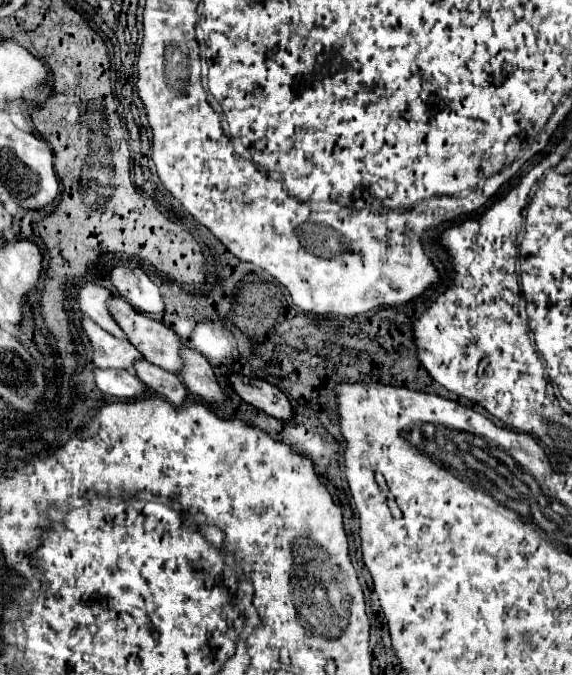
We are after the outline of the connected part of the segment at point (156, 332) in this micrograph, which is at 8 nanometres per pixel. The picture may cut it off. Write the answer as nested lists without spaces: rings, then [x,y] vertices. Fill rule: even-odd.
[[[114,295],[114,297],[108,299],[108,309],[110,309],[110,315],[116,321],[116,325],[124,331],[124,335],[128,337],[128,341],[140,351],[140,355],[146,361],[150,361],[150,363],[154,363],[154,365],[170,371],[170,373],[178,373],[180,371],[182,359],[180,359],[178,349],[180,349],[182,343],[180,343],[180,337],[172,329],[164,327],[160,321],[154,321],[154,319],[138,313],[130,303],[122,301],[122,297],[118,297],[118,295]]]

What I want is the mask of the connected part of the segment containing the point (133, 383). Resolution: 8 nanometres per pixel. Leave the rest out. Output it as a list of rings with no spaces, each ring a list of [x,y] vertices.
[[[94,369],[94,379],[96,379],[96,387],[104,395],[110,395],[110,397],[134,399],[134,397],[142,397],[148,393],[148,389],[142,385],[142,381],[138,381],[138,377],[134,377],[134,373],[130,373],[130,371]]]

